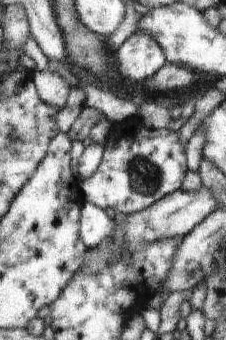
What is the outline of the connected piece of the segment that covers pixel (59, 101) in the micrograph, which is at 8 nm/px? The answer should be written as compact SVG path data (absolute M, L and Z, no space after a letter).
M36 70L35 84L38 85L39 94L43 100L51 106L61 111L67 106L72 86L61 74L50 70Z

